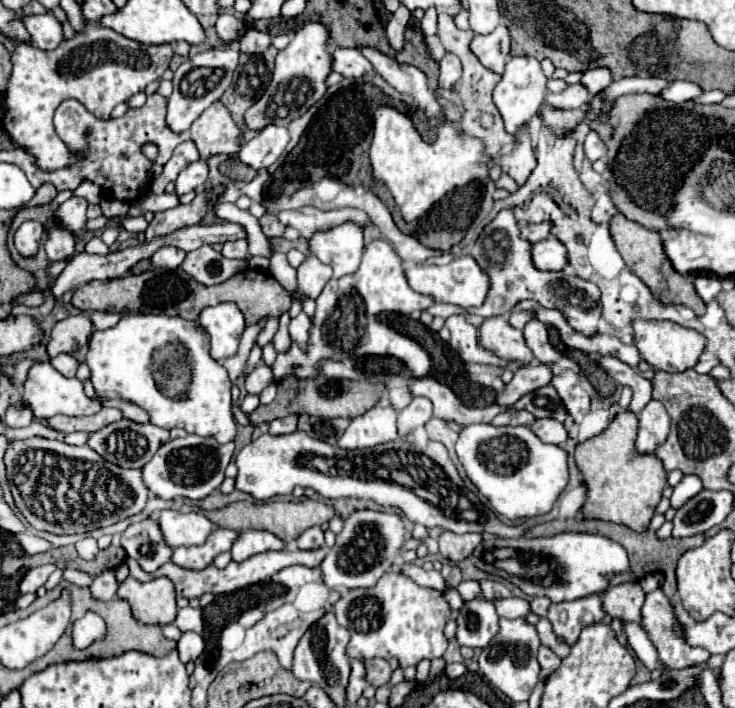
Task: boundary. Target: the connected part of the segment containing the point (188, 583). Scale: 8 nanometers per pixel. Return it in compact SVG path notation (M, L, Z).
M290 546L290 548L280 550L280 552L256 554L256 556L252 556L252 558L248 558L248 560L244 560L244 562L230 562L224 570L218 570L218 568L212 566L212 564L210 564L208 568L204 568L204 570L184 570L184 568L178 568L174 562L166 562L162 568L158 568L156 572L150 574L150 572L144 572L144 570L138 566L138 562L136 562L136 560L130 560L130 558L126 560L126 566L130 568L130 576L136 578L136 580L140 580L140 582L146 582L146 580L150 580L150 578L160 578L160 576L170 578L172 584L174 584L174 588L176 588L176 594L190 600L190 598L200 598L200 596L206 594L206 592L230 594L230 592L234 592L234 590L238 590L238 588L246 588L246 586L250 586L250 584L262 582L262 580L270 578L274 572L278 572L278 570L282 570L282 568L286 568L286 566L292 566L292 564L302 564L302 566L314 568L314 566L318 566L318 564L322 562L322 558L326 556L326 552L328 552L328 546L318 548L318 550L308 550L308 552L298 550L296 546Z

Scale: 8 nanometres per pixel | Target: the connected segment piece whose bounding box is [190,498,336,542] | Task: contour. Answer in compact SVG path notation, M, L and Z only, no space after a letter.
M302 500L302 502L264 502L264 504L254 504L254 502L232 502L220 510L202 510L202 508L190 508L190 510L198 510L200 514L204 514L208 520L212 520L214 524L218 524L220 528L230 528L230 530L266 530L272 532L274 536L282 538L284 542L292 542L296 540L306 528L312 526L320 526L322 522L328 522L336 510L332 506L326 506L318 500Z

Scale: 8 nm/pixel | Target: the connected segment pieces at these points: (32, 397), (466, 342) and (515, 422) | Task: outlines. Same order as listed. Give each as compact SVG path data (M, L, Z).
M36 362L24 380L24 392L20 402L28 406L34 414L34 418L50 418L54 414L64 414L64 416L86 416L86 414L96 414L102 404L92 402L82 388L82 382L78 378L66 378L62 376L56 368L52 368L50 362Z
M454 314L446 318L446 326L452 334L450 346L460 354L464 362L482 362L482 364L496 364L496 366L508 366L508 362L502 362L498 356L482 350L478 346L478 328L472 326L466 316Z
M506 410L506 412L498 414L492 420L494 426L520 426L520 424L532 426L534 422L536 422L536 418L530 412L526 412L526 410Z

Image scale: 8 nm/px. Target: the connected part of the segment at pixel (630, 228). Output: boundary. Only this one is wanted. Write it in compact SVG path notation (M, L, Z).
M618 212L612 222L610 222L610 234L616 242L616 248L618 252L622 254L624 262L628 264L628 268L632 272L636 272L638 278L642 278L646 284L650 284L650 288L654 288L654 294L662 300L662 302L680 302L680 304L686 304L690 308L694 308L694 312L698 316L702 316L706 312L706 304L704 300L696 294L696 288L694 288L694 278L692 276L684 276L684 274L678 274L672 266L672 262L668 260L666 252L664 252L664 244L662 244L662 238L658 232L654 230L648 230L632 220L628 220L622 212Z

